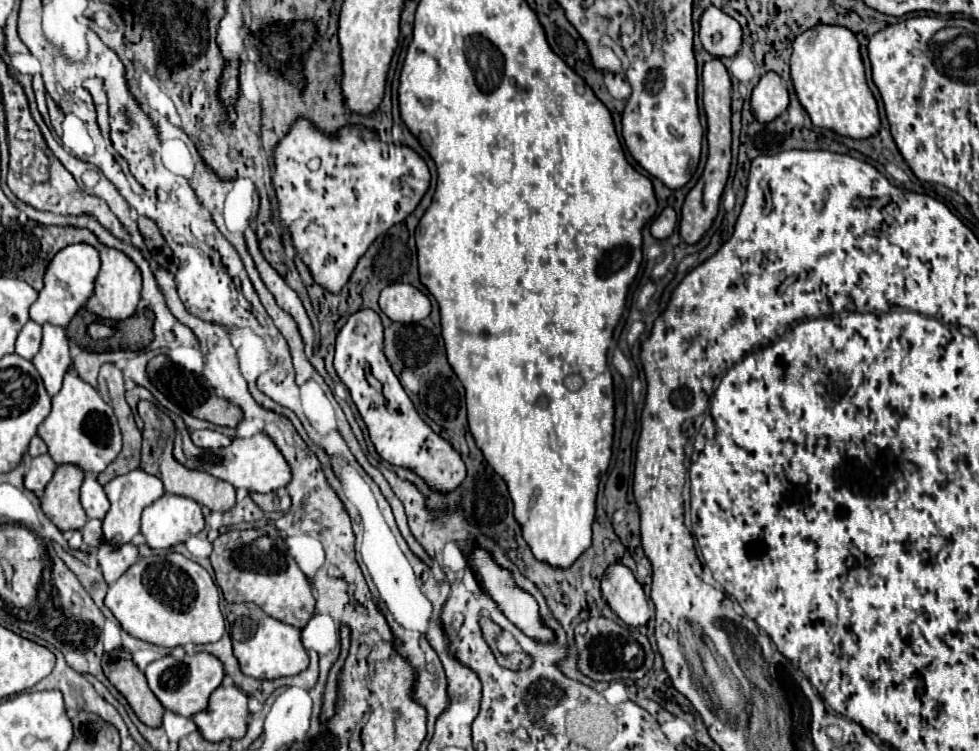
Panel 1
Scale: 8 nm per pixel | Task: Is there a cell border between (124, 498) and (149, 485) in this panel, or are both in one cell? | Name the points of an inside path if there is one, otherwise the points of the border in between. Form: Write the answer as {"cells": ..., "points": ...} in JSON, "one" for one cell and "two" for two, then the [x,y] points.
{"cells":"one","points":[[137,491]]}

